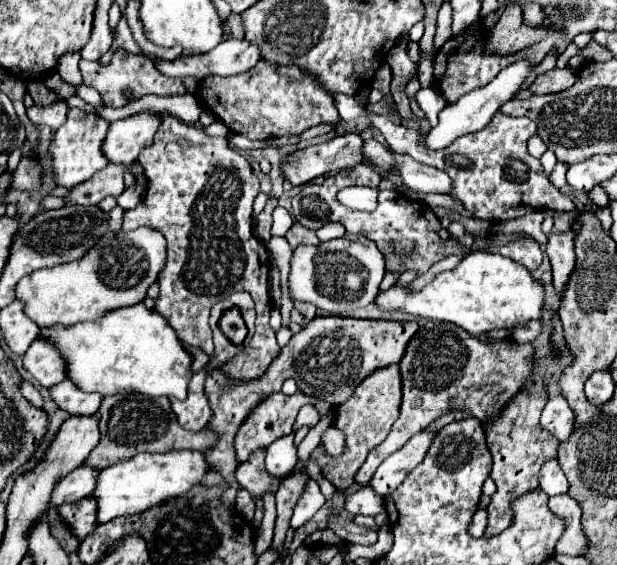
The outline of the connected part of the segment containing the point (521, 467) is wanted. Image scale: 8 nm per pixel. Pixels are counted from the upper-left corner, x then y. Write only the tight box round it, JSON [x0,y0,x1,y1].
[485,381,559,537]

